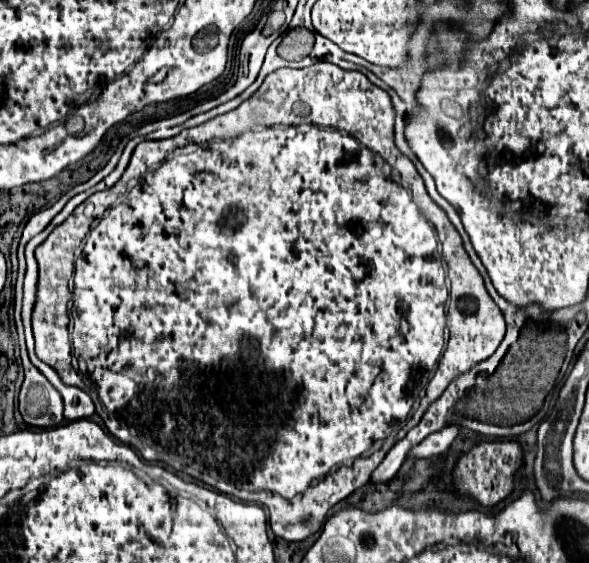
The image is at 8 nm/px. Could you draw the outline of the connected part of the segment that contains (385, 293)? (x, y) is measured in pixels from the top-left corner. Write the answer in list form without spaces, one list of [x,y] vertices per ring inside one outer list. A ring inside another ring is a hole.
[[[320,60],[320,62],[316,62],[316,64],[312,64],[312,66],[308,66],[308,68],[302,68],[302,70],[294,70],[294,68],[280,68],[280,70],[276,70],[276,72],[272,72],[272,74],[268,74],[268,76],[266,76],[266,78],[264,78],[264,82],[262,82],[262,86],[260,86],[260,88],[258,88],[258,90],[256,90],[256,92],[254,92],[254,94],[252,94],[252,96],[250,96],[250,98],[248,98],[248,100],[244,100],[244,102],[242,102],[242,104],[240,104],[240,106],[238,106],[238,108],[234,108],[234,110],[230,110],[230,112],[226,112],[226,114],[222,114],[222,116],[216,116],[216,118],[212,118],[212,120],[208,120],[208,122],[204,122],[204,124],[200,124],[200,126],[196,126],[196,128],[188,128],[188,130],[182,130],[182,132],[180,132],[180,134],[178,134],[178,136],[174,136],[174,138],[168,138],[168,140],[145,140],[145,141],[142,141],[142,142],[140,142],[140,144],[138,144],[138,146],[136,146],[136,150],[134,150],[134,154],[132,154],[132,158],[130,158],[130,164],[128,164],[128,168],[126,168],[126,172],[124,172],[124,174],[122,174],[122,178],[120,178],[120,180],[118,180],[118,182],[116,182],[116,186],[112,186],[112,188],[109,188],[109,189],[106,189],[106,190],[104,190],[104,191],[100,191],[100,192],[97,192],[97,193],[95,193],[95,194],[93,194],[93,195],[92,195],[92,196],[90,196],[90,198],[88,198],[88,200],[86,200],[86,202],[82,202],[82,204],[80,204],[80,206],[78,206],[78,208],[76,208],[76,209],[75,209],[75,210],[74,210],[74,211],[73,211],[73,212],[72,212],[72,216],[68,216],[68,220],[64,220],[64,224],[60,224],[60,228],[54,228],[54,230],[52,230],[52,232],[50,232],[50,236],[48,236],[48,238],[46,238],[46,242],[44,242],[44,244],[40,244],[40,248],[36,248],[36,260],[38,260],[38,266],[40,266],[40,278],[38,278],[38,300],[36,300],[36,306],[34,306],[34,312],[32,312],[32,328],[34,328],[34,338],[36,338],[36,356],[38,356],[38,358],[40,358],[40,360],[42,360],[42,362],[46,362],[46,364],[50,364],[50,366],[52,366],[52,368],[54,368],[54,370],[56,370],[56,372],[58,372],[58,374],[60,374],[60,378],[62,378],[62,380],[64,380],[64,382],[66,382],[66,384],[72,384],[72,386],[78,386],[78,388],[84,388],[84,382],[82,382],[82,378],[80,378],[80,376],[78,376],[78,372],[76,372],[76,370],[74,370],[74,368],[72,368],[72,364],[70,364],[70,360],[72,360],[72,354],[73,354],[73,355],[74,355],[74,356],[75,356],[75,357],[76,357],[76,358],[77,358],[77,359],[78,359],[78,366],[80,366],[80,372],[82,372],[82,374],[84,374],[84,376],[86,376],[86,378],[90,378],[90,380],[96,380],[96,384],[94,384],[94,388],[96,388],[96,394],[98,394],[98,400],[100,400],[100,402],[102,402],[102,406],[106,406],[106,416],[108,416],[108,420],[106,420],[106,422],[108,422],[108,430],[110,430],[110,434],[112,434],[112,436],[116,436],[116,438],[118,438],[118,440],[120,440],[120,442],[124,442],[124,444],[130,444],[130,446],[134,446],[134,448],[136,448],[136,450],[140,450],[140,452],[142,452],[142,458],[144,458],[144,452],[146,452],[146,448],[152,448],[152,450],[154,450],[154,452],[156,452],[156,458],[154,458],[154,460],[160,460],[160,462],[164,462],[164,464],[166,464],[166,466],[170,466],[170,468],[172,468],[172,470],[176,470],[176,472],[184,472],[184,474],[188,474],[188,476],[192,476],[192,478],[196,478],[196,480],[200,480],[200,482],[204,482],[204,484],[206,484],[206,486],[212,486],[212,488],[216,488],[216,490],[220,490],[220,492],[224,492],[224,488],[226,488],[226,486],[236,486],[236,488],[240,488],[240,490],[268,490],[268,492],[272,492],[272,494],[274,494],[274,497],[273,497],[273,502],[271,502],[271,503],[268,503],[268,504],[265,504],[265,507],[266,507],[266,509],[267,509],[267,511],[268,511],[268,517],[269,517],[269,524],[270,524],[270,527],[271,527],[271,529],[272,529],[272,532],[274,532],[274,534],[276,534],[276,536],[280,536],[280,538],[284,538],[284,540],[288,540],[288,542],[300,542],[300,540],[304,540],[304,538],[308,538],[308,536],[312,536],[312,534],[316,534],[316,532],[318,532],[318,530],[320,530],[320,528],[322,528],[322,526],[324,526],[324,520],[326,520],[326,516],[328,516],[328,513],[329,513],[329,511],[330,511],[330,509],[331,509],[331,508],[332,508],[332,506],[334,506],[334,504],[336,504],[336,502],[340,502],[340,500],[344,500],[344,498],[346,498],[346,496],[350,496],[350,494],[352,494],[352,492],[354,492],[354,490],[358,490],[358,488],[360,488],[360,486],[364,486],[364,484],[366,484],[366,482],[368,482],[368,480],[370,480],[370,476],[372,476],[372,472],[374,472],[374,470],[376,470],[376,466],[378,466],[378,464],[380,464],[380,462],[382,462],[382,458],[384,458],[384,456],[386,456],[386,452],[388,452],[388,450],[390,450],[390,448],[392,448],[392,446],[394,446],[394,442],[396,442],[396,440],[398,440],[398,438],[396,438],[396,436],[400,436],[400,432],[402,432],[402,434],[404,434],[404,424],[406,424],[406,432],[408,432],[408,428],[412,428],[412,426],[416,426],[416,424],[418,424],[418,420],[420,420],[420,418],[422,418],[422,414],[424,414],[424,412],[426,412],[426,408],[428,408],[428,404],[432,404],[432,402],[434,402],[434,400],[436,400],[436,398],[438,398],[438,396],[440,396],[440,394],[442,394],[442,392],[444,392],[444,388],[446,388],[446,386],[448,386],[448,382],[450,382],[450,380],[452,380],[452,378],[454,378],[454,376],[456,376],[456,374],[460,374],[460,372],[464,372],[464,370],[468,370],[468,368],[470,368],[470,366],[472,366],[472,364],[478,364],[478,362],[480,362],[480,360],[486,360],[486,358],[488,358],[488,356],[492,356],[492,354],[494,354],[494,350],[496,350],[496,348],[498,348],[498,344],[500,344],[500,340],[502,340],[502,338],[504,338],[504,332],[506,332],[506,322],[504,322],[504,316],[502,316],[502,312],[500,312],[500,308],[498,308],[498,306],[496,306],[496,304],[494,304],[494,300],[492,300],[492,298],[490,298],[490,296],[488,296],[488,292],[486,292],[486,288],[484,288],[484,280],[482,280],[482,276],[480,276],[480,274],[478,274],[478,270],[476,270],[476,268],[474,268],[474,266],[472,266],[472,262],[470,262],[470,258],[468,258],[468,254],[466,254],[466,252],[464,252],[464,248],[462,248],[462,238],[460,238],[460,234],[458,234],[458,232],[456,232],[456,228],[454,228],[454,226],[452,226],[452,222],[450,222],[450,220],[448,220],[448,216],[446,216],[446,212],[444,212],[444,210],[440,210],[440,208],[438,208],[438,206],[436,206],[436,204],[434,204],[434,202],[432,202],[432,198],[430,198],[430,196],[428,196],[428,192],[426,192],[426,188],[424,188],[424,182],[422,182],[422,178],[420,178],[420,174],[418,174],[418,172],[416,172],[416,168],[414,168],[414,164],[412,164],[412,162],[410,162],[410,160],[408,160],[408,158],[406,158],[406,156],[400,156],[400,152],[398,152],[398,150],[396,150],[396,148],[394,148],[394,108],[392,108],[392,104],[390,104],[390,100],[388,100],[388,94],[384,94],[384,92],[382,92],[382,88],[376,88],[376,86],[374,86],[374,84],[372,84],[372,82],[370,82],[370,80],[368,80],[368,78],[366,78],[366,76],[364,76],[364,74],[362,74],[362,72],[352,72],[352,70],[342,70],[342,68],[338,68],[338,66],[334,66],[334,64],[330,64],[330,62],[324,62],[324,60]],[[69,303],[71,303],[71,306],[72,306],[72,307],[71,307],[71,309],[70,309],[70,314],[71,314],[71,318],[72,318],[72,320],[73,320],[73,325],[74,325],[74,326],[73,326],[73,332],[72,332],[72,336],[71,336],[71,338],[72,338],[72,345],[73,345],[73,346],[74,346],[74,347],[73,347],[73,352],[72,352],[72,354],[70,354],[70,352],[71,352],[71,351],[72,351],[72,349],[71,349],[71,343],[70,343],[70,338],[68,338],[68,324],[69,324],[69,322],[70,322],[70,317],[69,317],[69,313],[68,313],[68,310],[66,310],[66,304],[69,304]],[[307,510],[320,510],[320,516],[314,516],[314,514],[308,514],[308,512],[307,512]]]

